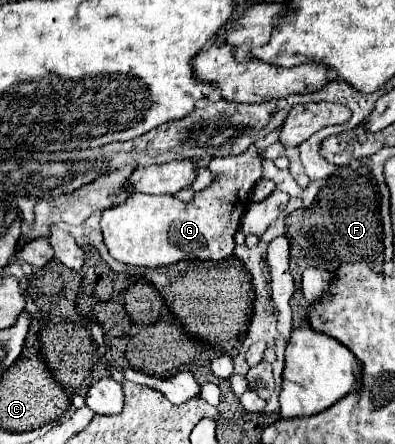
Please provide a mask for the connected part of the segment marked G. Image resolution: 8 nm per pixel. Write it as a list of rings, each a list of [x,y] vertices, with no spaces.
[[[254,145],[234,157],[214,157],[208,163],[212,173],[212,183],[194,193],[190,203],[178,201],[172,195],[146,195],[146,193],[132,193],[122,205],[106,209],[102,213],[102,233],[104,243],[114,259],[134,267],[164,267],[178,263],[182,259],[228,259],[236,247],[234,235],[240,229],[240,217],[250,203],[250,193],[254,185],[262,179],[262,151]]]

